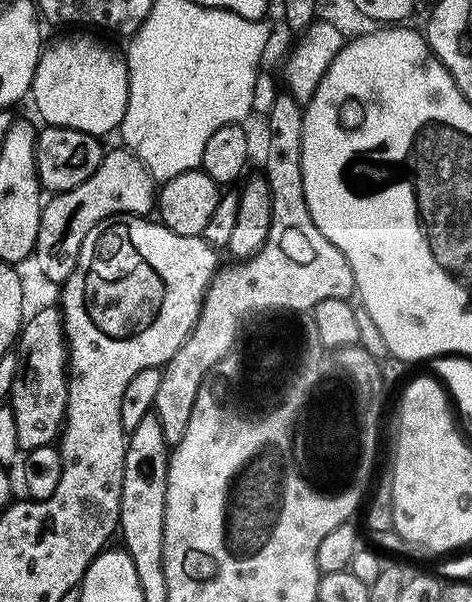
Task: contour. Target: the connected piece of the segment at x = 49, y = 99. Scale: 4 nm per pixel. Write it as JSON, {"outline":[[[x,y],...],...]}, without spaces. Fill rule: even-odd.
{"outline":[[[78,34],[82,36],[70,36],[67,40],[58,40],[54,45],[43,51],[34,87],[32,89],[32,101],[38,107],[42,115],[42,124],[51,128],[71,128],[87,132],[99,138],[106,138],[109,132],[117,133],[122,127],[129,102],[129,70],[127,61],[117,56],[106,44],[93,40],[93,35]]]}

